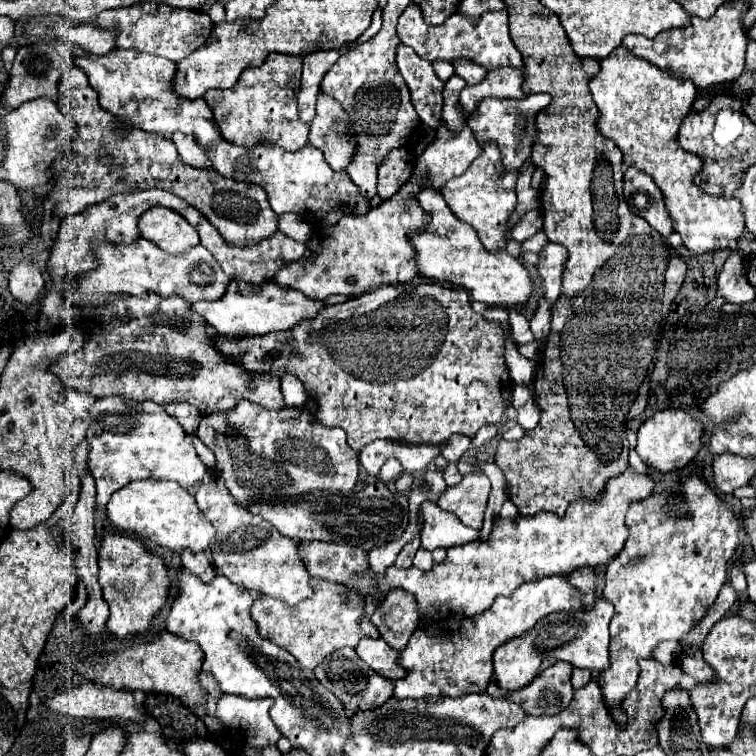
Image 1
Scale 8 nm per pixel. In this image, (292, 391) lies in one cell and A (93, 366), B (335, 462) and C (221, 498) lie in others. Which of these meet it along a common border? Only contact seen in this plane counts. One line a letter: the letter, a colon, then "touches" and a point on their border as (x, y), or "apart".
A: touches (282, 393)
B: touches (294, 407)
C: apart

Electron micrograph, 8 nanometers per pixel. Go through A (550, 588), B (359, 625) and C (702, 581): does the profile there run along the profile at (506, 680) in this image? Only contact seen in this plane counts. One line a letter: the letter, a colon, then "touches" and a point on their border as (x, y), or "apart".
A: touches (525, 634)
B: apart
C: touches (608, 632)

